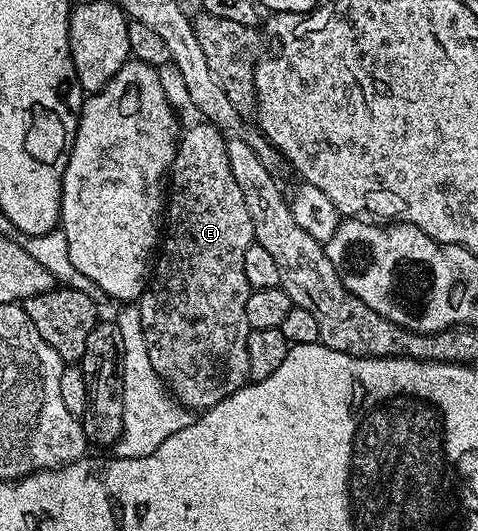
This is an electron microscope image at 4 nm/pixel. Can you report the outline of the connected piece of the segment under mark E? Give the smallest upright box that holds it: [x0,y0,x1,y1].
[139,120,254,412]

